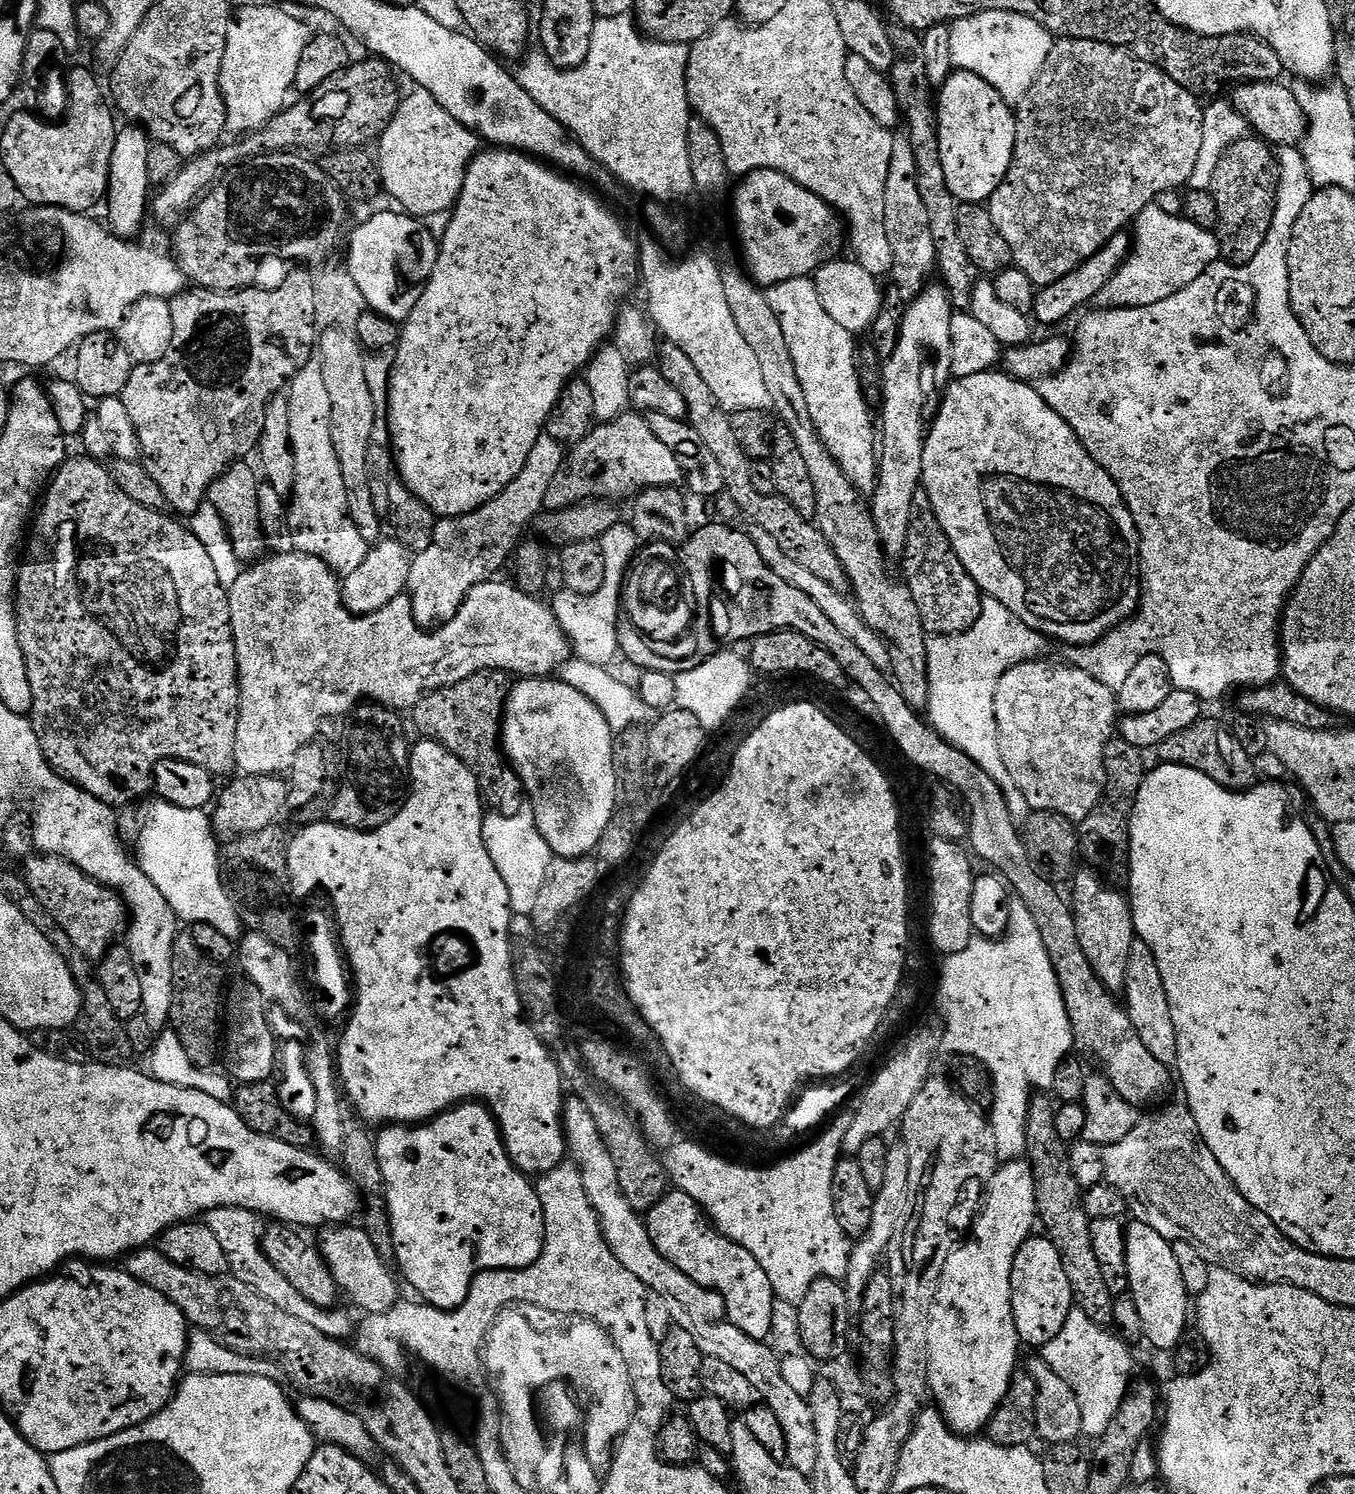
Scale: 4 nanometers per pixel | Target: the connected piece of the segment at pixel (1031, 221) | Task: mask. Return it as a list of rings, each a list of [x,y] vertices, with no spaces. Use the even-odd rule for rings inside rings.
[[[1057,39],[1052,45],[1052,53],[1046,58],[1046,66],[1038,74],[1034,86],[1022,98],[1016,113],[1016,145],[1006,178],[994,190],[992,199],[986,207],[996,227],[996,233],[1004,240],[1007,255],[1012,255],[1011,263],[1026,274],[1032,283],[1043,286],[1070,274],[1090,254],[1098,254],[1114,234],[1125,231],[1135,221],[1136,215],[1148,204],[1157,203],[1163,192],[1171,188],[1184,188],[1194,174],[1194,165],[1198,163],[1198,154],[1202,150],[1202,130],[1204,129],[1204,108],[1195,92],[1186,90],[1174,82],[1155,64],[1139,60],[1125,48],[1116,48],[1112,44],[1090,42],[1089,40]]]

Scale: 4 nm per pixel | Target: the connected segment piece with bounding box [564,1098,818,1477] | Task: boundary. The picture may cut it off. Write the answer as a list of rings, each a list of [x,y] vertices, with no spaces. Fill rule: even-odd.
[[[572,1098],[565,1103],[564,1135],[568,1141],[571,1163],[579,1167],[588,1197],[600,1218],[604,1237],[614,1258],[618,1258],[618,1262],[622,1262],[622,1266],[626,1266],[626,1270],[630,1270],[630,1274],[634,1274],[634,1278],[638,1278],[638,1282],[642,1282],[659,1303],[670,1309],[673,1325],[694,1337],[694,1343],[704,1357],[722,1358],[722,1362],[730,1362],[734,1370],[740,1371],[751,1382],[754,1390],[758,1390],[761,1401],[774,1410],[774,1418],[782,1422],[782,1430],[786,1434],[787,1463],[804,1476],[811,1477],[818,1461],[814,1414],[811,1413],[809,1401],[791,1389],[786,1378],[782,1378],[781,1357],[767,1343],[750,1338],[750,1334],[738,1330],[738,1326],[727,1319],[716,1320],[716,1312],[724,1312],[724,1297],[703,1288],[694,1278],[687,1277],[655,1249],[645,1217],[632,1209],[622,1194],[622,1186],[618,1186],[614,1158],[610,1158],[610,1150],[606,1150],[602,1134],[598,1134],[598,1126],[594,1126],[594,1118],[584,1101]]]

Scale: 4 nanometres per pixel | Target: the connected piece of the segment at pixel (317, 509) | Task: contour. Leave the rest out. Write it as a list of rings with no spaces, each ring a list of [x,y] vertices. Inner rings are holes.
[[[310,362],[292,379],[286,392],[290,402],[290,442],[294,450],[294,490],[288,504],[288,521],[292,531],[292,547],[314,558],[322,558],[337,576],[354,574],[366,562],[369,541],[363,540],[351,521],[346,498],[346,482],[342,482],[342,466],[334,450],[332,406],[326,390],[326,378],[318,362]]]

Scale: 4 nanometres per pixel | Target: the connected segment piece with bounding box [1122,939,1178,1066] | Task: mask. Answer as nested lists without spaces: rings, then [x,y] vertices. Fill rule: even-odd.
[[[1139,939],[1130,948],[1130,966],[1122,1000],[1130,1022],[1134,1022],[1134,1030],[1138,1030],[1138,1038],[1142,1038],[1146,1050],[1150,1050],[1158,1062],[1175,1065],[1178,1058],[1178,1034],[1170,1014],[1170,998],[1166,998],[1166,986],[1162,986],[1162,970],[1158,970],[1158,958],[1154,958],[1154,950],[1150,950],[1150,946]]]

